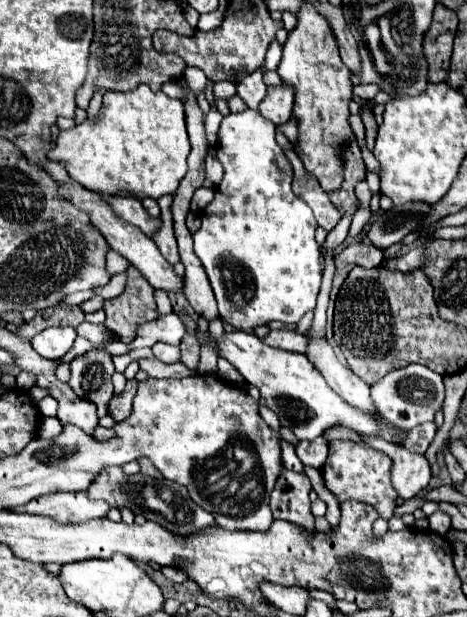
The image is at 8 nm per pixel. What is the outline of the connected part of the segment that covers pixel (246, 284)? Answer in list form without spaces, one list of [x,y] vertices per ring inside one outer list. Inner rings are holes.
[[[243,110],[243,112],[237,112],[237,114],[229,114],[223,118],[221,122],[221,130],[219,130],[219,142],[217,142],[217,158],[223,162],[223,168],[225,168],[225,176],[221,180],[221,184],[215,188],[215,198],[213,202],[203,210],[201,214],[201,228],[193,234],[193,250],[197,254],[197,258],[201,260],[207,276],[209,276],[209,282],[211,282],[211,288],[215,292],[215,298],[217,298],[217,304],[219,304],[219,316],[221,320],[225,320],[227,324],[231,324],[235,330],[253,330],[257,326],[263,326],[263,324],[269,324],[269,322],[283,322],[283,324],[291,324],[291,322],[299,322],[303,318],[305,312],[313,310],[315,308],[315,302],[317,302],[317,294],[319,294],[319,288],[321,288],[321,276],[323,276],[323,252],[321,252],[321,246],[315,242],[315,228],[317,228],[317,222],[315,222],[315,216],[311,212],[311,208],[293,194],[291,190],[291,178],[293,178],[293,170],[289,166],[289,160],[285,158],[281,146],[277,144],[275,140],[275,124],[265,120],[259,110]]]

